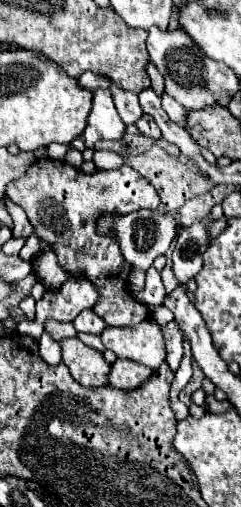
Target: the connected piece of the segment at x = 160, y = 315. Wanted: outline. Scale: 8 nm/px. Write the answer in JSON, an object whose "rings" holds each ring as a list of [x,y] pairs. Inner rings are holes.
{"rings":[[[149,305],[147,309],[149,309],[151,317],[153,317],[153,319],[155,319],[159,325],[167,325],[169,321],[173,321],[171,311],[169,311],[165,305],[161,305],[161,307],[153,307],[153,305]]]}

